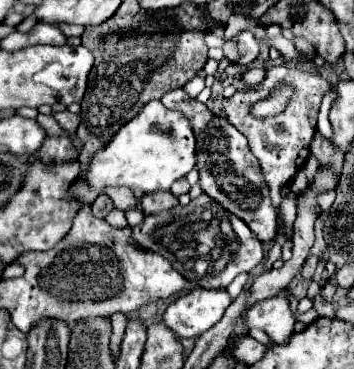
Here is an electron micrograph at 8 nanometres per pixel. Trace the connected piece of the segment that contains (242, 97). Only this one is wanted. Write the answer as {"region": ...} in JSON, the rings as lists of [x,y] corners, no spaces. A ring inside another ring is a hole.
{"region":[[[282,63],[282,65],[268,67],[266,77],[254,89],[236,91],[230,99],[224,99],[224,111],[226,111],[228,121],[234,127],[238,127],[238,131],[242,135],[246,135],[250,151],[260,161],[262,175],[270,187],[270,195],[272,195],[276,209],[280,205],[280,187],[296,175],[296,171],[304,165],[306,157],[310,155],[310,141],[312,141],[312,135],[316,133],[316,119],[318,119],[318,111],[320,111],[320,101],[330,89],[332,89],[330,81],[320,77],[318,73],[306,71],[304,67],[298,67],[298,65]],[[274,81],[290,81],[296,89],[294,101],[290,101],[290,105],[278,117],[268,117],[266,121],[250,117],[248,105],[258,101],[258,97],[266,97],[266,93],[270,93],[270,85],[274,85]]]}

